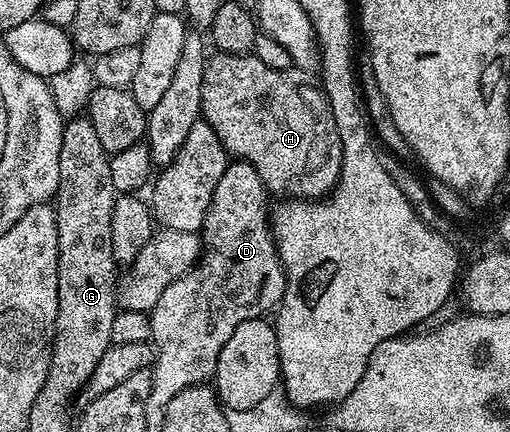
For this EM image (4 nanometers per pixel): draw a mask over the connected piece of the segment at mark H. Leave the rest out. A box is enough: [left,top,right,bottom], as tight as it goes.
[201,54,342,198]

